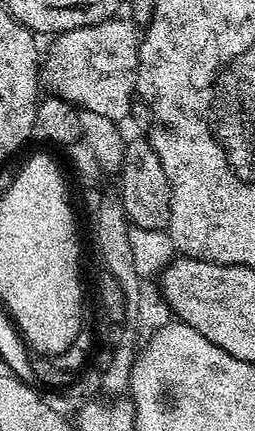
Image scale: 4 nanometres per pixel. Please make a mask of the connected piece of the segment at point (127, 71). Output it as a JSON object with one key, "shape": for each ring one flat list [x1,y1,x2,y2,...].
{"shape":[[114,18,67,30,54,40,57,41,50,46,49,57,43,60,44,87,46,84,52,95,60,96,78,109,123,121,137,90,138,29,128,19]]}

